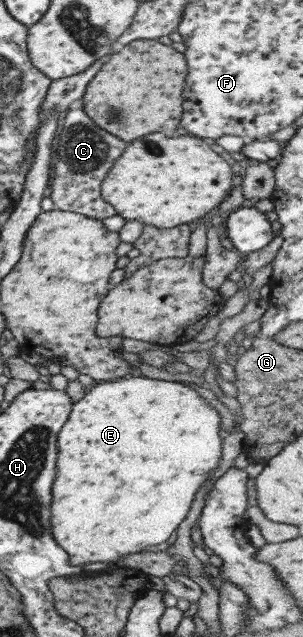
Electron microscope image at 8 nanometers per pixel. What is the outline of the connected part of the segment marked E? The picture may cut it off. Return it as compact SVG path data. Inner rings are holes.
M129 376L108 382L94 383L82 395L79 401L73 404L67 421L63 424L57 438L57 461L55 472L55 487L51 487L51 528L55 542L69 555L72 565L85 565L86 563L111 563L123 556L143 551L153 550L154 547L165 543L171 534L179 528L179 525L187 519L191 504L194 502L195 494L202 483L209 479L211 471L218 467L221 459L221 418L219 413L208 401L199 396L199 393L190 386L181 382L165 381L147 378L146 376Z

